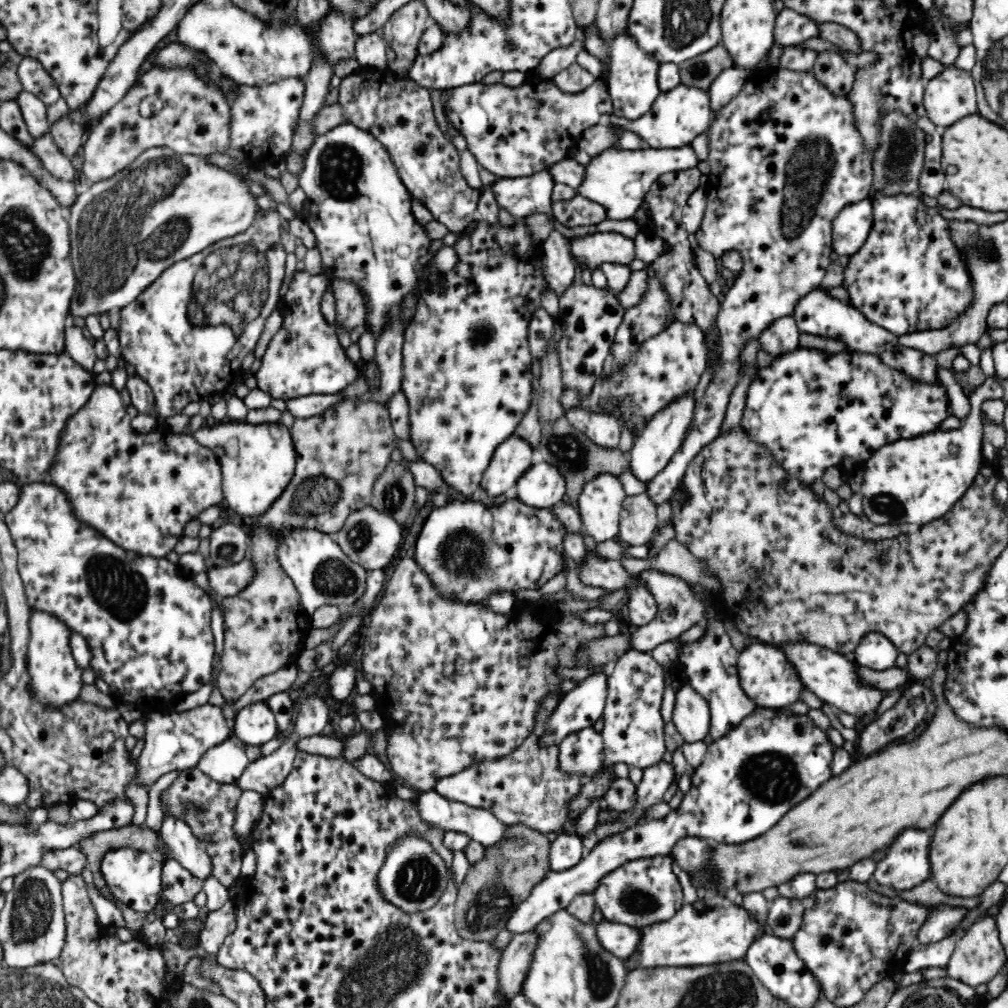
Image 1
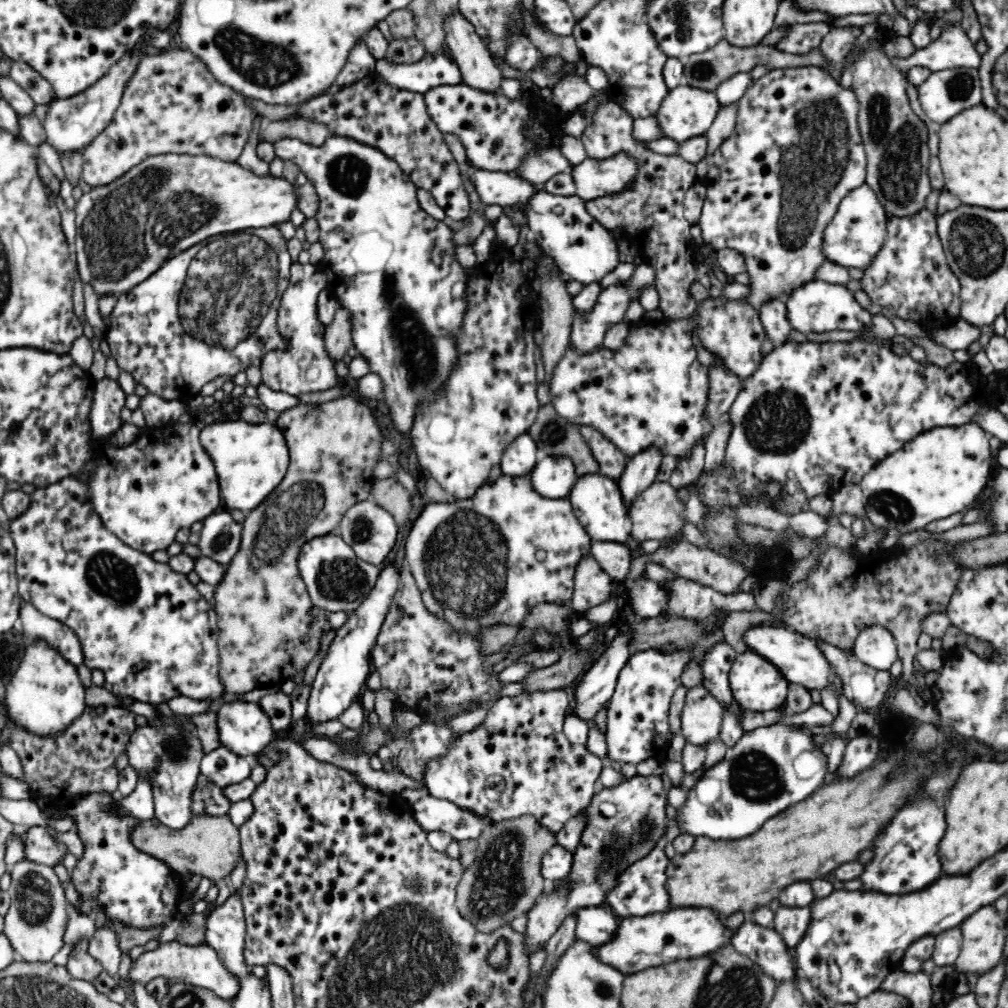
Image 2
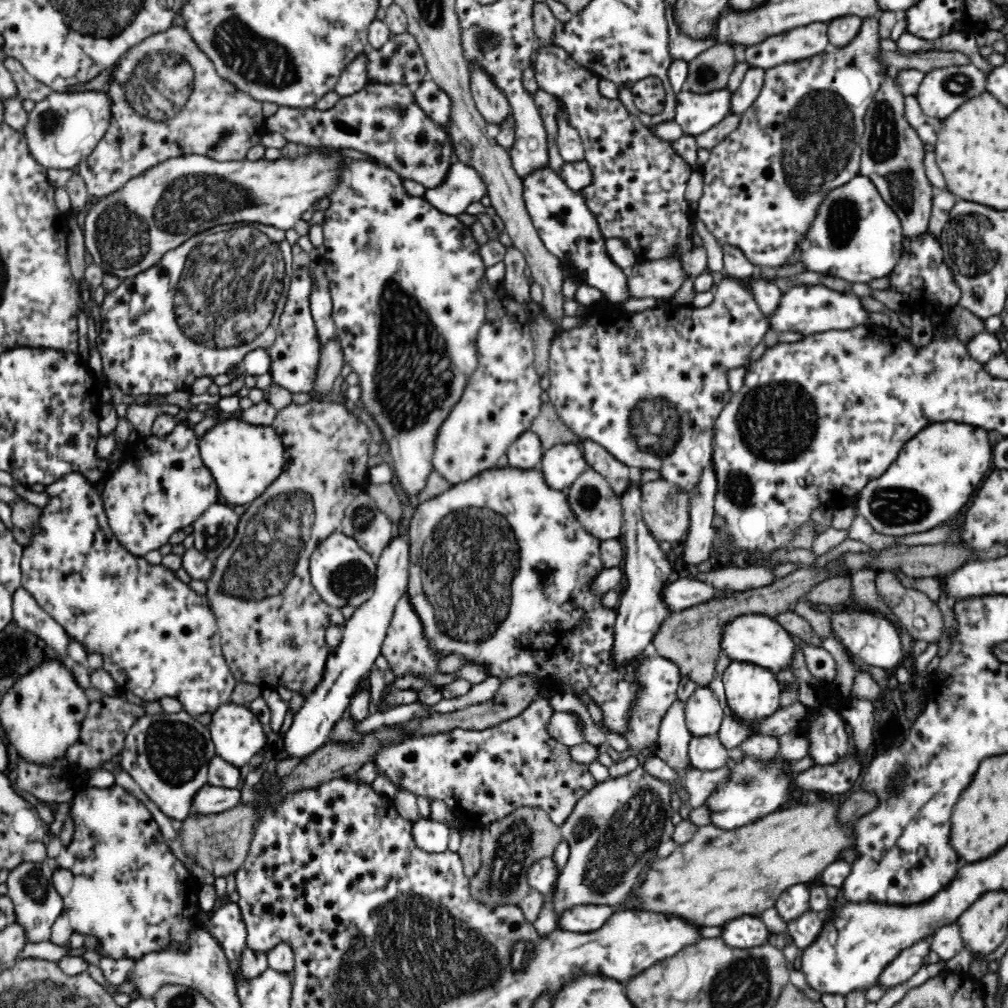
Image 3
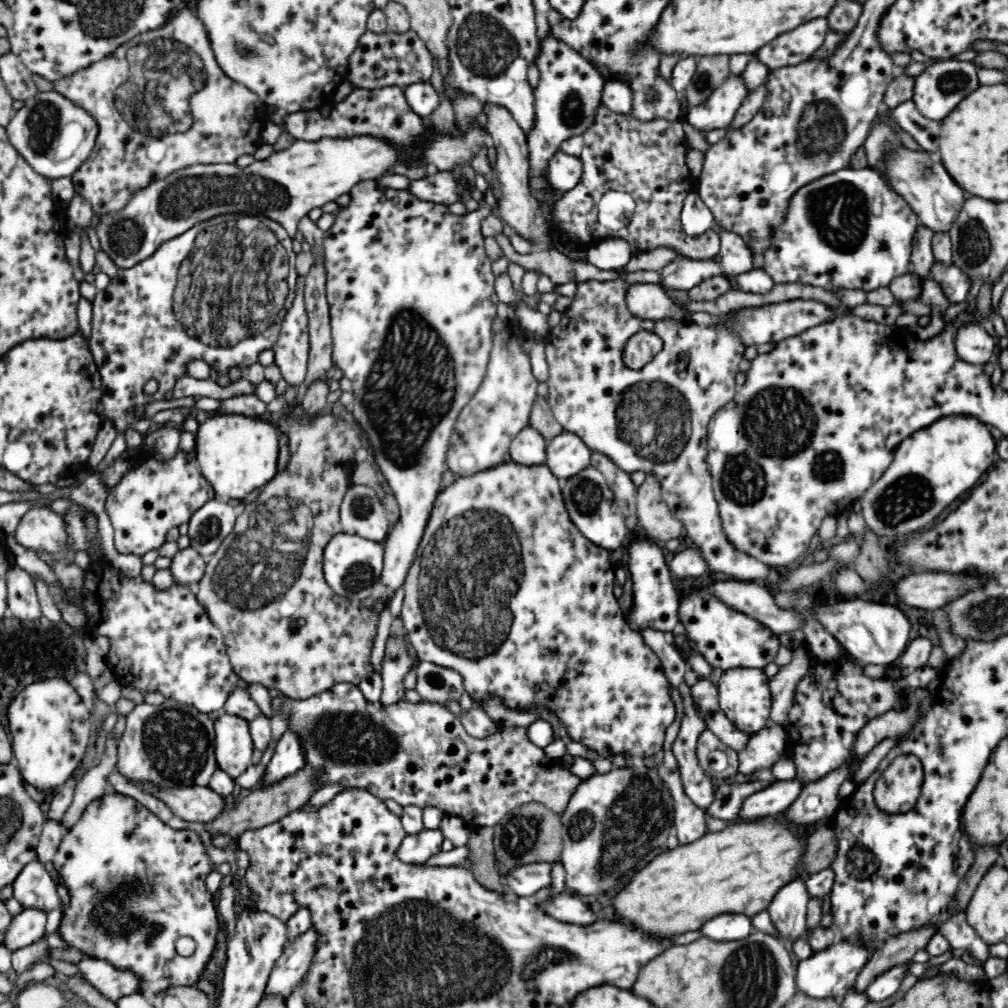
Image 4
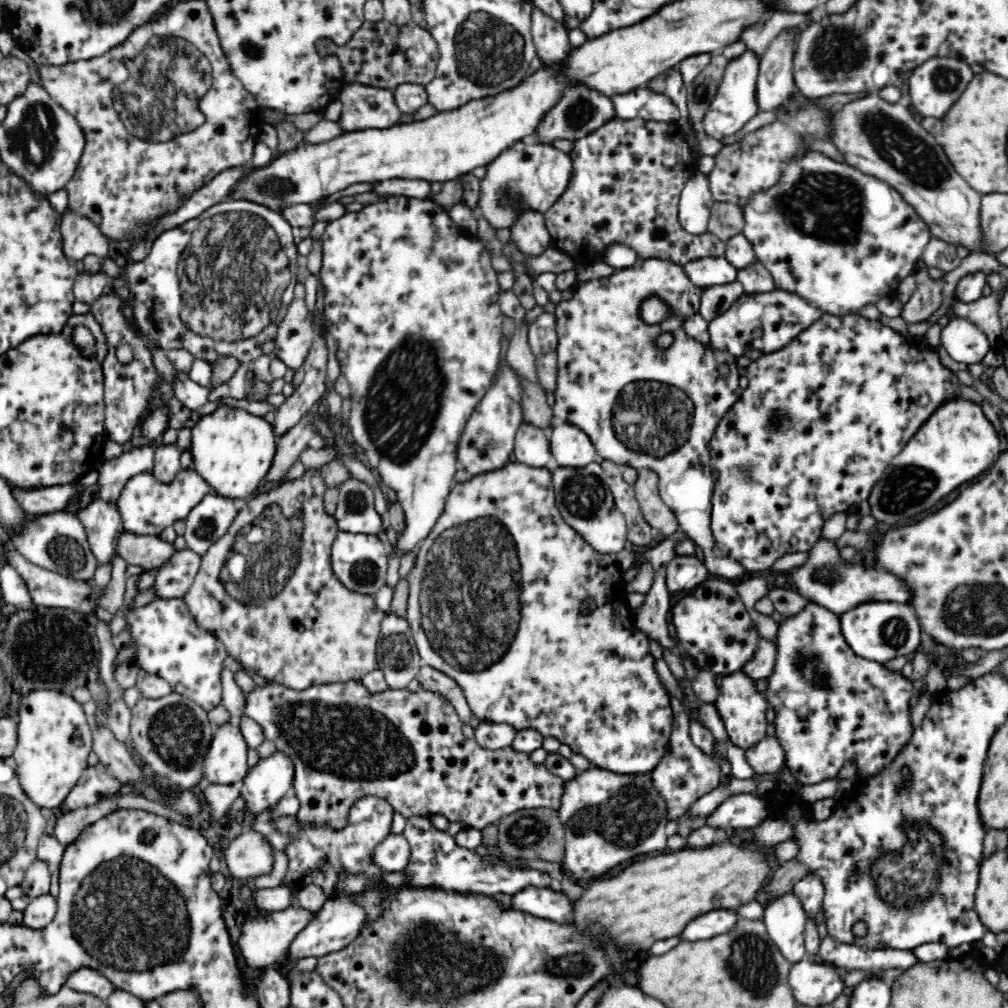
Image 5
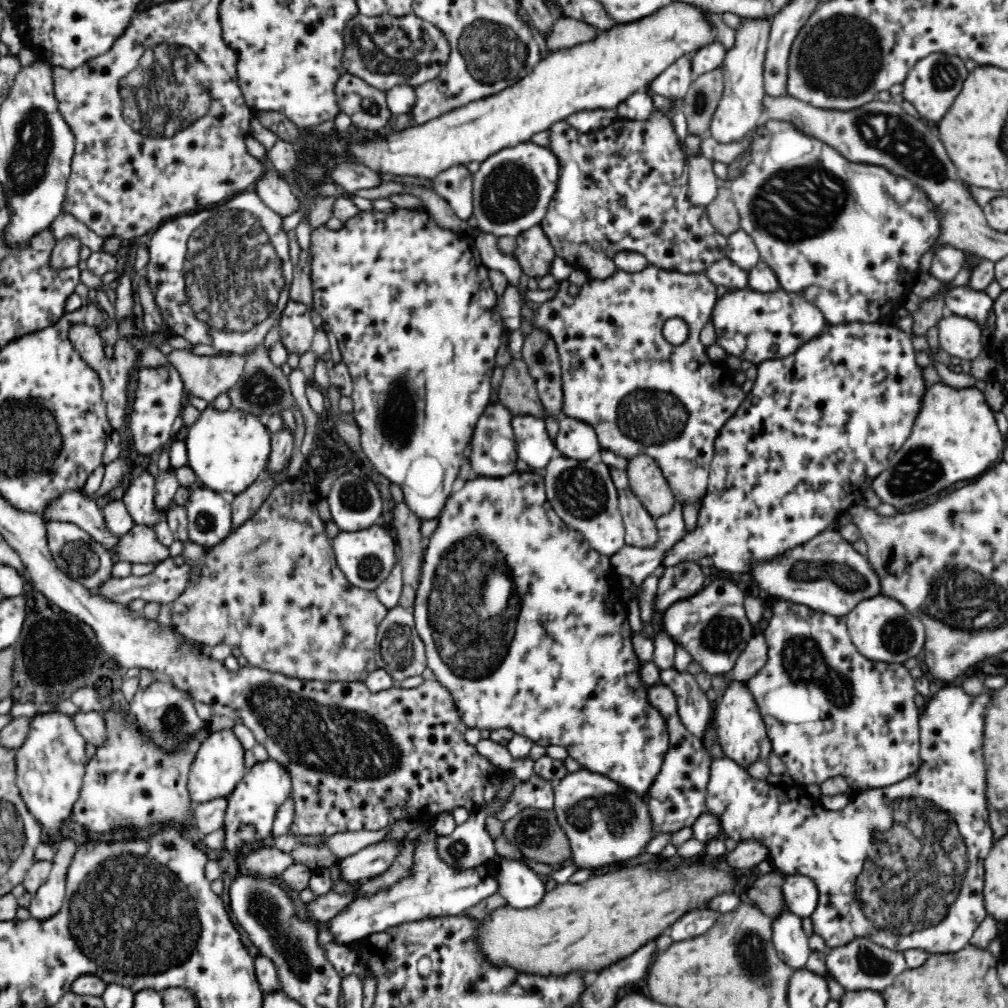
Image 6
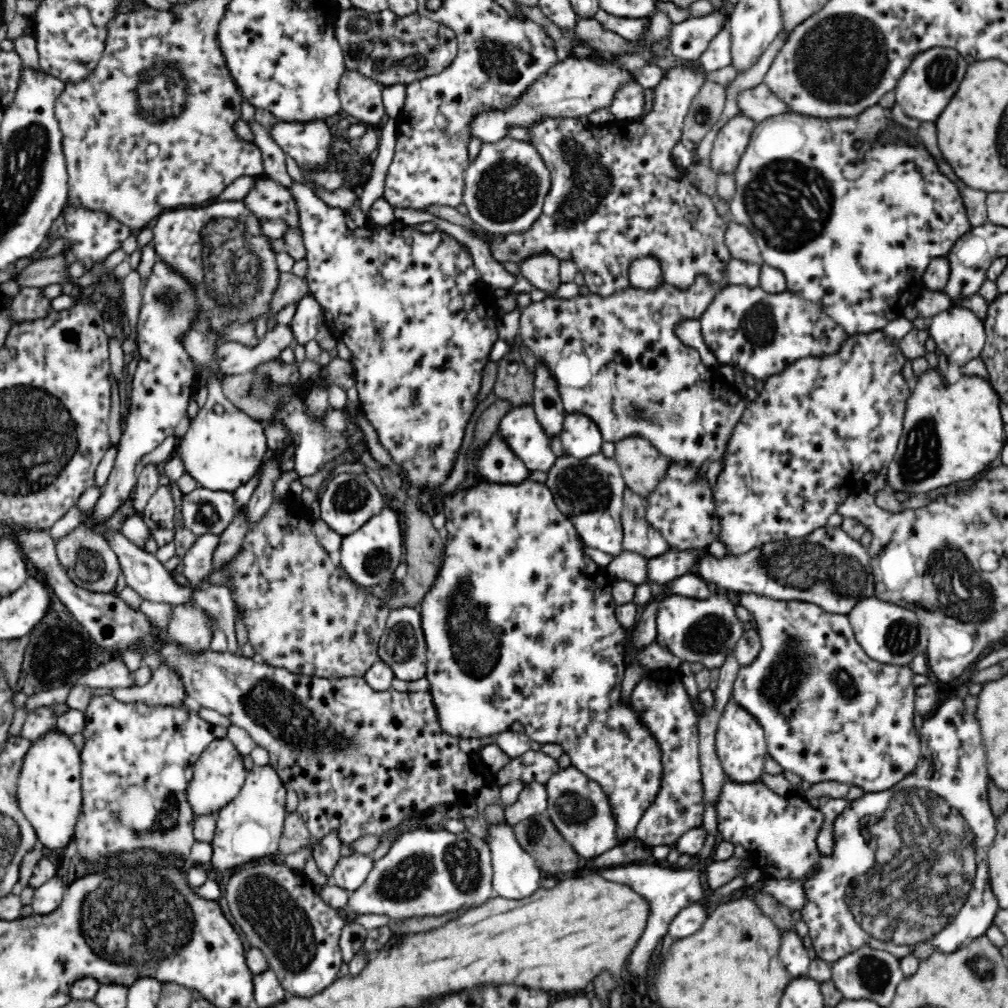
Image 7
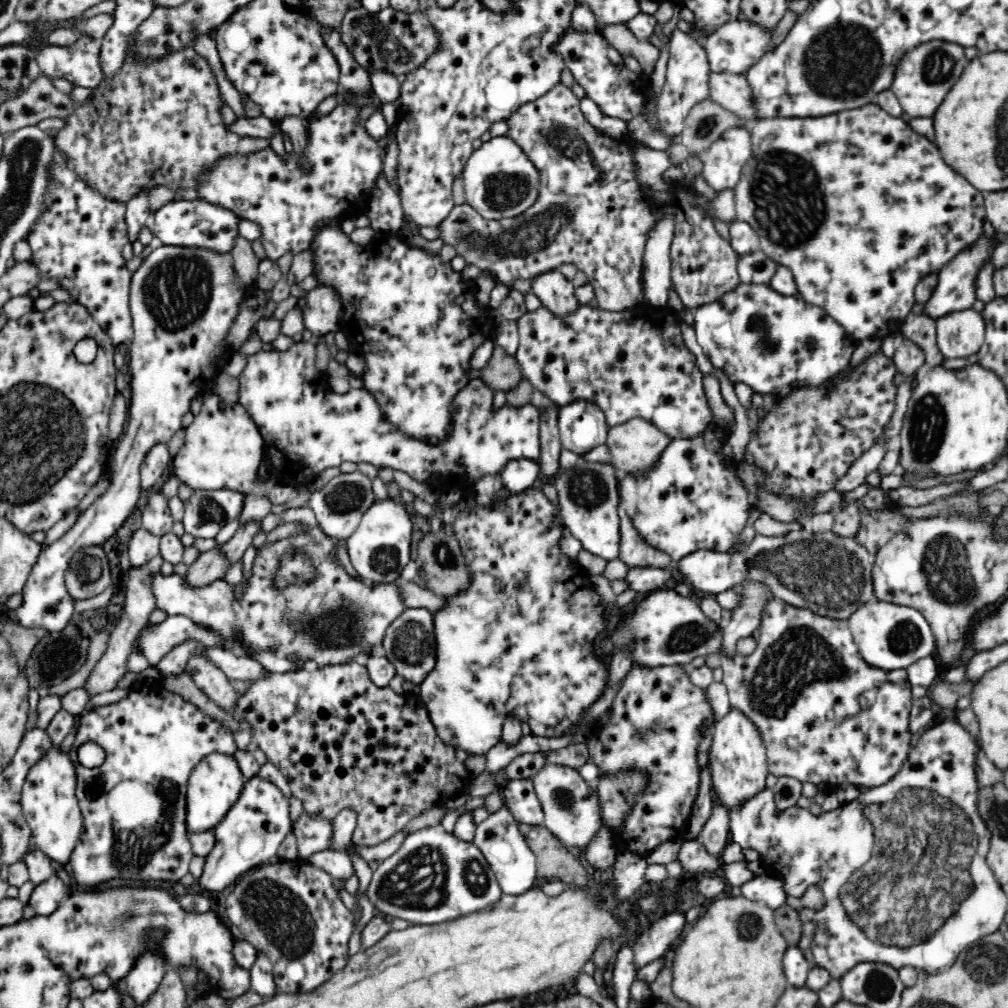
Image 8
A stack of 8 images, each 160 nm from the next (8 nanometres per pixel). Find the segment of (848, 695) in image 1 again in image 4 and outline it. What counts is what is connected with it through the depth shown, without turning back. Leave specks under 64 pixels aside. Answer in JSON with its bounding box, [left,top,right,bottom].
[679,593,780,668]

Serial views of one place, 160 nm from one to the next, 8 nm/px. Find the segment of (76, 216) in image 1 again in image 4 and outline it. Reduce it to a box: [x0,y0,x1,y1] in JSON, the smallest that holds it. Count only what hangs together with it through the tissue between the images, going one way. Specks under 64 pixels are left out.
[93,136,400,270]

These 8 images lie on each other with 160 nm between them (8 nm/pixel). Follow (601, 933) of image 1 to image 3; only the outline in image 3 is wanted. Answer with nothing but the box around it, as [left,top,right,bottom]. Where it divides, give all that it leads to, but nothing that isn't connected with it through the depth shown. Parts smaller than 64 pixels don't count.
[559,905,615,933]

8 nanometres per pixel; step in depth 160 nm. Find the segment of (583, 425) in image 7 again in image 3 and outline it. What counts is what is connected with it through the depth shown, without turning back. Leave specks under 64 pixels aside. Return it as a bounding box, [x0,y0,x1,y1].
[539,444,586,492]

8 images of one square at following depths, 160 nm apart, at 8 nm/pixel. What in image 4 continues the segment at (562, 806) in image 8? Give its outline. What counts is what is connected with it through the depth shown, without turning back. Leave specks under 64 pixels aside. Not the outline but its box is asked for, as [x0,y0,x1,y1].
[559,763,675,903]

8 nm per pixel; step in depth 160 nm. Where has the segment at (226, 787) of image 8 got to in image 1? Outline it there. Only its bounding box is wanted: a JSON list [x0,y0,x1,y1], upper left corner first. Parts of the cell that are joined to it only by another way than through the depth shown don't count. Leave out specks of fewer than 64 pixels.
[234,701,281,746]

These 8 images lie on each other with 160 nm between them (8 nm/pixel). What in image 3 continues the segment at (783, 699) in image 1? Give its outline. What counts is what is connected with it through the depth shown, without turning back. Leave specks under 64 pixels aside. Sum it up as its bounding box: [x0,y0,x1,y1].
[723,661,781,720]

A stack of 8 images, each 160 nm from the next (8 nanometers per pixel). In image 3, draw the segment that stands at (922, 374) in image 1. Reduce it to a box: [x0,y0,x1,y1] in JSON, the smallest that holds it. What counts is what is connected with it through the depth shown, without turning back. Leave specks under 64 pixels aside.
[770,286,870,335]

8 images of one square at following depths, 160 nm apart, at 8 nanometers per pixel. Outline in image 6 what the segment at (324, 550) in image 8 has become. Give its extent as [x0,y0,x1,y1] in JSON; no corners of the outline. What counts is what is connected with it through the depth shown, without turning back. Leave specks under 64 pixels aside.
[40,488,119,550]

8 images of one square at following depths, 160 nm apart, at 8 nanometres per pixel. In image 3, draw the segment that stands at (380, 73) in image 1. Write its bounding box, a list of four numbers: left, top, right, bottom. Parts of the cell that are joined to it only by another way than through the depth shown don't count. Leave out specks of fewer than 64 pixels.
[266,81,455,189]

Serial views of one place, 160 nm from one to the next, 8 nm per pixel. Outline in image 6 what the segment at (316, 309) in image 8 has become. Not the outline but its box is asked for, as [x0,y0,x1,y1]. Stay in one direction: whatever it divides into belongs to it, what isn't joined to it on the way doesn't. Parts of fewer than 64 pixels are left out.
[279,301,315,356]

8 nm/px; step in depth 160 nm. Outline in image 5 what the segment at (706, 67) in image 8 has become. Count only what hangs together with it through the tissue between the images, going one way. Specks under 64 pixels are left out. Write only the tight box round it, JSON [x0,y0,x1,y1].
[544,116,725,266]

